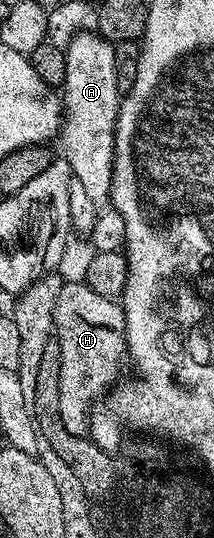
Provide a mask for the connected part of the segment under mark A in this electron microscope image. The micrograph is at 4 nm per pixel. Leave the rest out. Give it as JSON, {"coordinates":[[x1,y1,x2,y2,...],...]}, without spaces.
{"coordinates":[[96,32,80,33,66,47,66,80,62,87,62,114,66,121,62,126,62,157,69,162,73,179,83,184,98,208,112,197,114,140,122,101,116,50,113,43]]}

